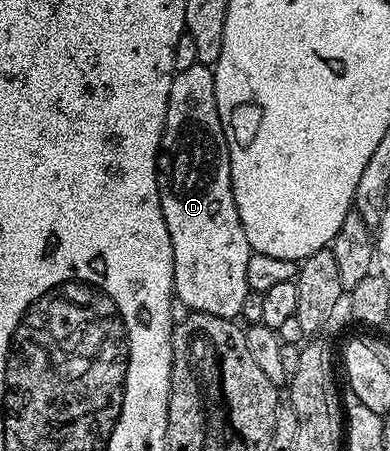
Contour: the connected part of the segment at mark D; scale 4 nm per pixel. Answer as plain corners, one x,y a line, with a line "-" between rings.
196,64
178,71
169,88
169,104
165,112
165,124
163,125
163,144
159,151
159,195
161,196
161,212
165,216
165,224
169,228
169,240
173,244
173,264
175,265
174,297
185,300
188,311
196,314
208,314
209,316
221,316
232,320
241,315
241,304
245,304
247,289
247,277
245,271
249,269
249,256
253,253
249,240
245,236
245,228
239,219
237,204
231,187
231,161
229,160
229,148
225,140
225,132
221,124
221,116
217,112
217,92
215,91
215,71
210,66

